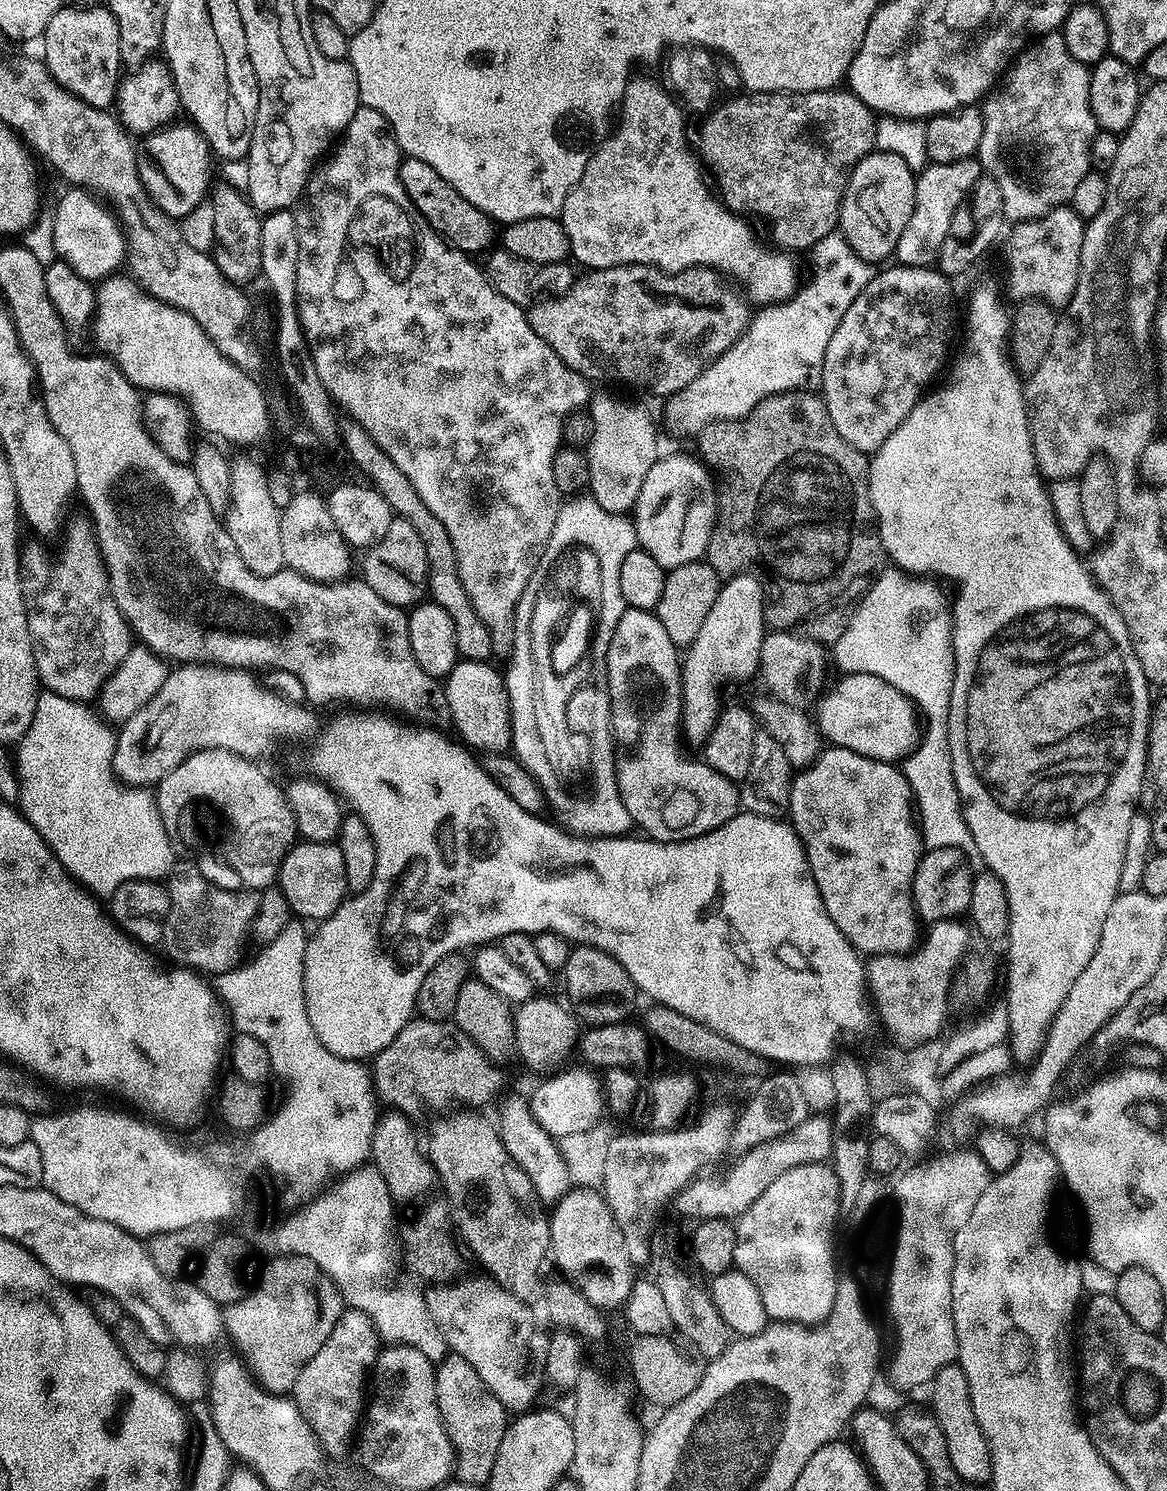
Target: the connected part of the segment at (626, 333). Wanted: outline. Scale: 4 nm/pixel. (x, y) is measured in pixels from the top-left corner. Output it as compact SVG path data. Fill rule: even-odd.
M619 264L613 268L597 268L584 275L566 294L537 299L527 309L527 314L534 334L550 345L570 370L582 374L589 382L605 380L608 384L629 384L632 388L649 388L656 396L671 397L730 350L754 315L753 309L748 309L745 293L740 293L735 288L737 285L715 268L663 272L650 264Z

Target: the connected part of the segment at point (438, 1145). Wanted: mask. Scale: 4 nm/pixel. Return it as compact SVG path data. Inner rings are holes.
M458 1110L453 1114L440 1118L432 1128L432 1141L426 1144L426 1152L433 1168L436 1169L439 1187L444 1187L450 1205L450 1220L455 1231L460 1231L459 1239L464 1239L463 1247L476 1255L483 1271L491 1276L495 1283L502 1285L508 1292L524 1294L528 1288L528 1272L540 1272L544 1268L552 1247L552 1226L545 1205L540 1203L538 1194L530 1182L530 1178L506 1154L506 1146L502 1146L500 1129L486 1117L472 1110Z

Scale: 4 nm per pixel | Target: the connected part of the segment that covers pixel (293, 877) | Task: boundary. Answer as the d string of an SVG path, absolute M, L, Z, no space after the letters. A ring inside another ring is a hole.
M304 840L293 844L292 849L284 855L284 861L280 864L278 887L282 890L282 894L291 906L293 913L297 917L305 916L305 918L300 917L305 921L319 922L335 914L338 906L343 904L349 895L348 883L346 882L346 862L342 862L342 850L339 843L323 844L313 840Z

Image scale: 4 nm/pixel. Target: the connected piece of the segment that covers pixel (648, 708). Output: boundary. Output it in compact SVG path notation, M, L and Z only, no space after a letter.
M628 608L618 621L614 629L614 636L609 642L609 653L606 654L606 670L608 675L609 706L612 712L612 740L616 743L616 772L618 778L618 790L622 794L622 802L626 802L626 810L630 810L630 818L637 829L641 828L645 837L662 842L676 842L689 840L695 836L706 834L734 818L741 811L740 789L733 781L728 780L718 770L714 770L703 759L688 756L685 741L682 739L682 721L684 719L684 681L682 679L682 656L678 653L678 645L670 642L670 634L658 622L655 611L647 608Z

